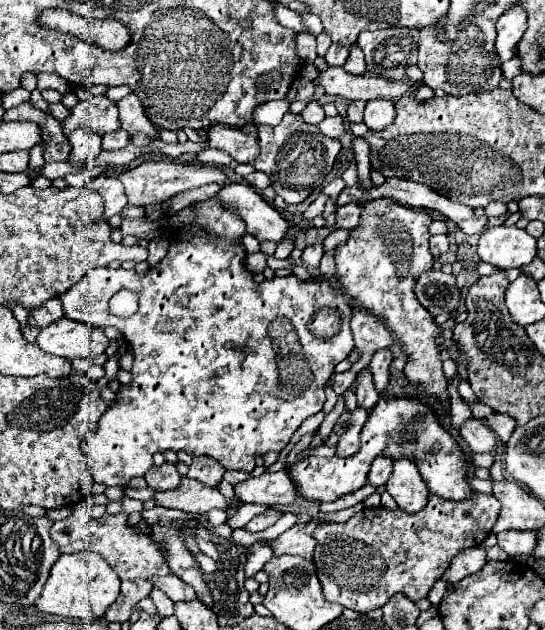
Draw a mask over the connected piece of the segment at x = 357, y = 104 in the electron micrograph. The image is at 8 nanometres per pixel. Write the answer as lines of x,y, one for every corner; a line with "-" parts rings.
352,101
348,107
348,119
350,123
362,123
362,113
364,113
364,105
362,101

